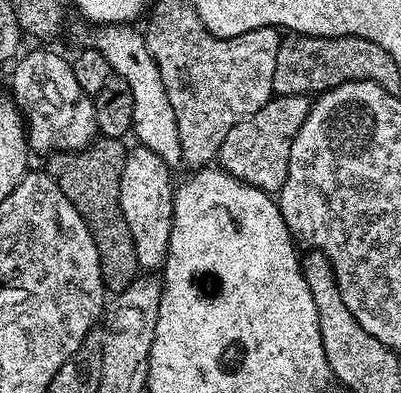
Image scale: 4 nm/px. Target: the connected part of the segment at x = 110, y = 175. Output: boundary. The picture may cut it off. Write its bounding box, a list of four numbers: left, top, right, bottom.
[46,137,140,295]

